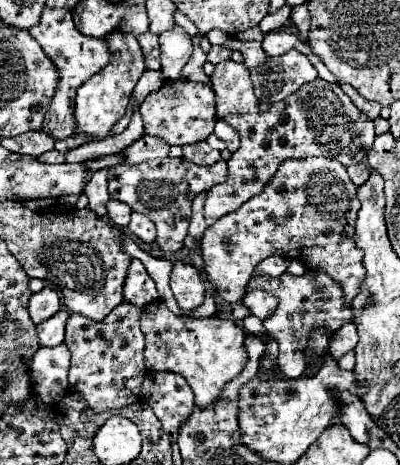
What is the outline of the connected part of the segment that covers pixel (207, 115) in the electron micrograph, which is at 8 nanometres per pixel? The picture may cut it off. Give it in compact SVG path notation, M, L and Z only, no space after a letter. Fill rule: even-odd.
M168 79L158 91L150 93L142 105L140 115L148 135L164 139L168 145L188 145L206 139L214 131L214 91L210 85L186 79Z

